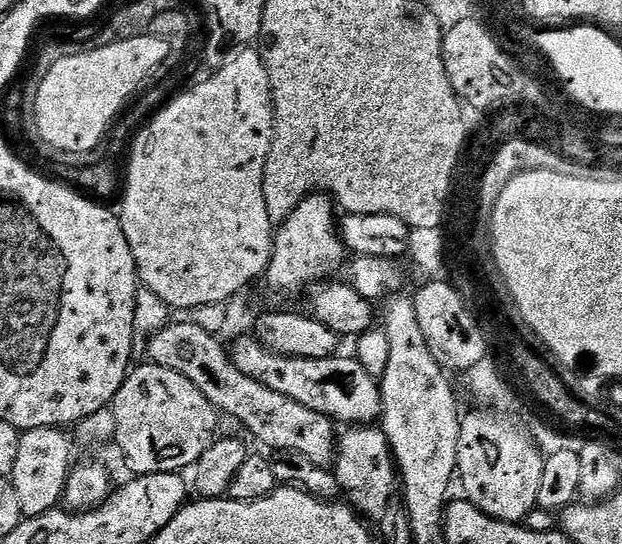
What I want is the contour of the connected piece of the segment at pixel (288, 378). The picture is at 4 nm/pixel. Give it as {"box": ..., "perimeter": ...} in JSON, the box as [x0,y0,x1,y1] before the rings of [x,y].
{"box":[229,336,382,426],"perimeter":[[[253,336],[236,339],[229,352],[230,359],[244,376],[252,376],[252,380],[264,384],[264,388],[272,388],[272,392],[280,392],[280,396],[288,396],[288,400],[296,400],[296,404],[304,404],[304,408],[312,408],[312,412],[320,412],[320,416],[328,416],[335,424],[364,426],[377,423],[382,417],[379,379],[364,372],[364,364],[360,364],[357,357],[304,360],[280,356],[268,352]]]}

